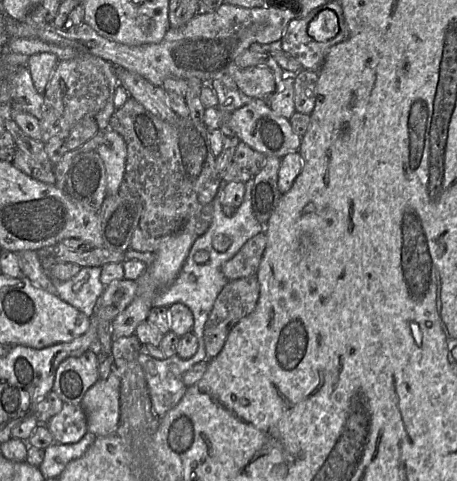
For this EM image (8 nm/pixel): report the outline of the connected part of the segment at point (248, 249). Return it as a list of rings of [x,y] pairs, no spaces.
[[[258,233],[250,238],[243,247],[222,267],[226,278],[231,281],[257,274],[267,243],[266,234]]]

